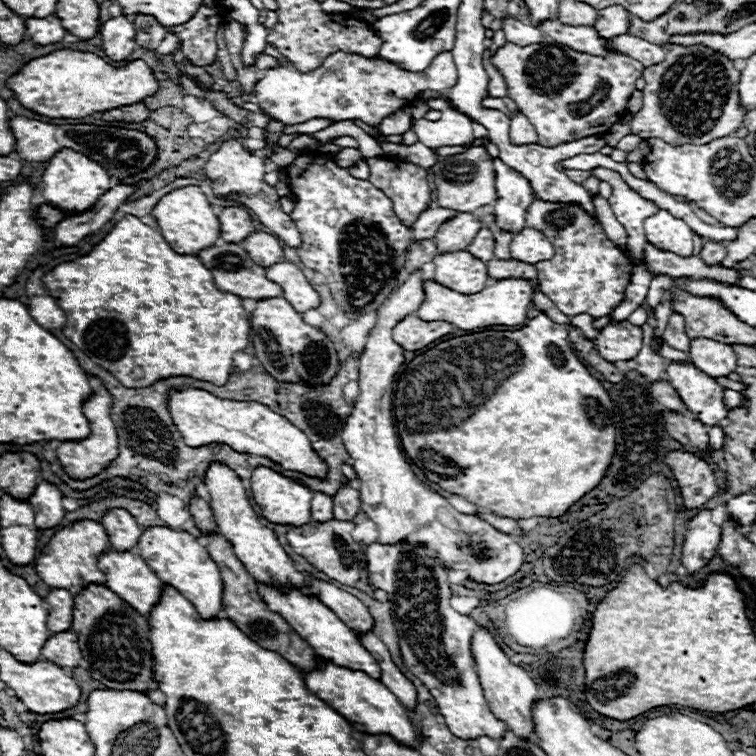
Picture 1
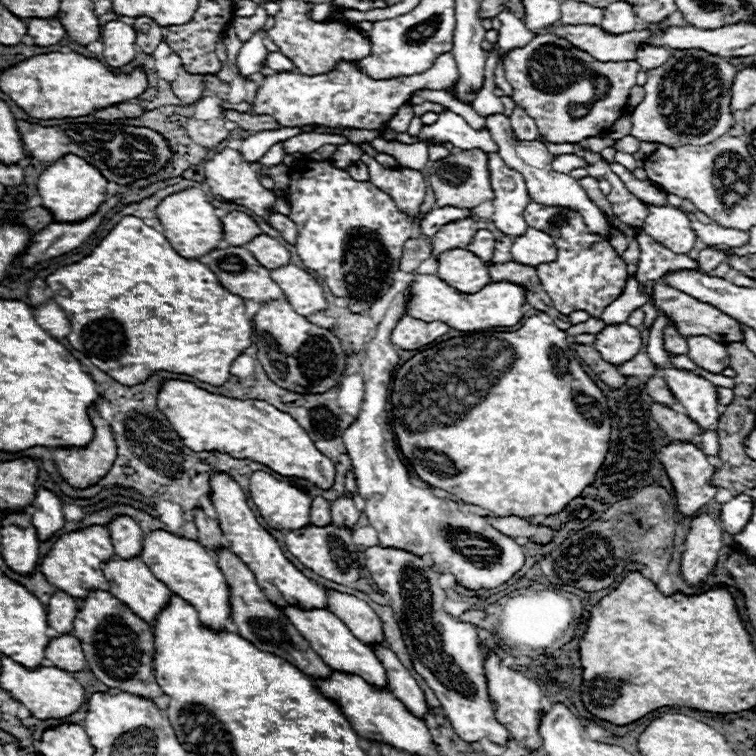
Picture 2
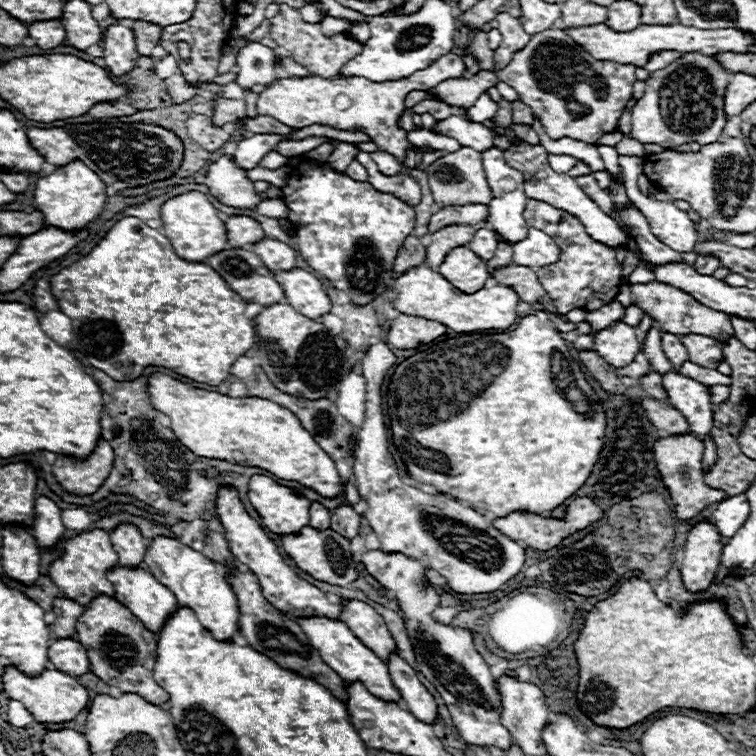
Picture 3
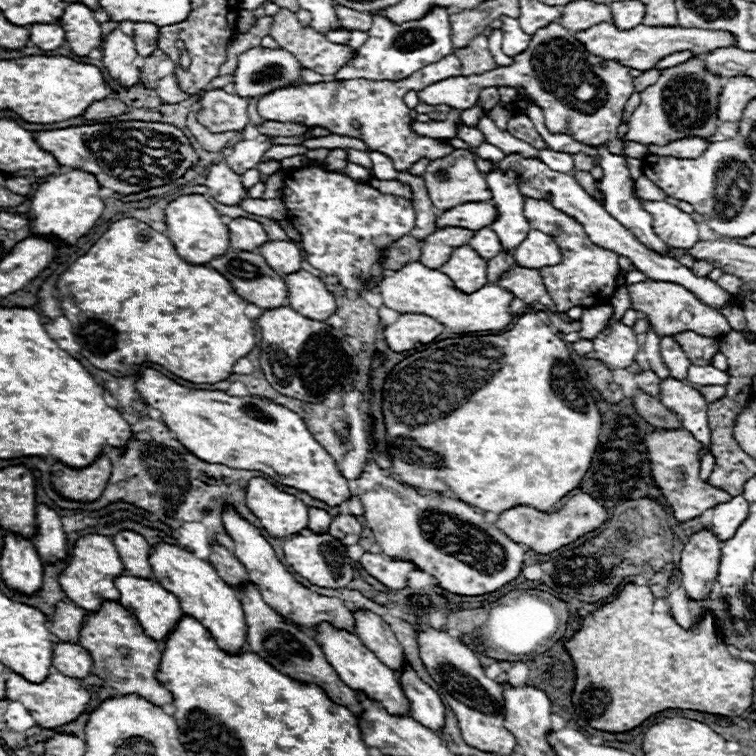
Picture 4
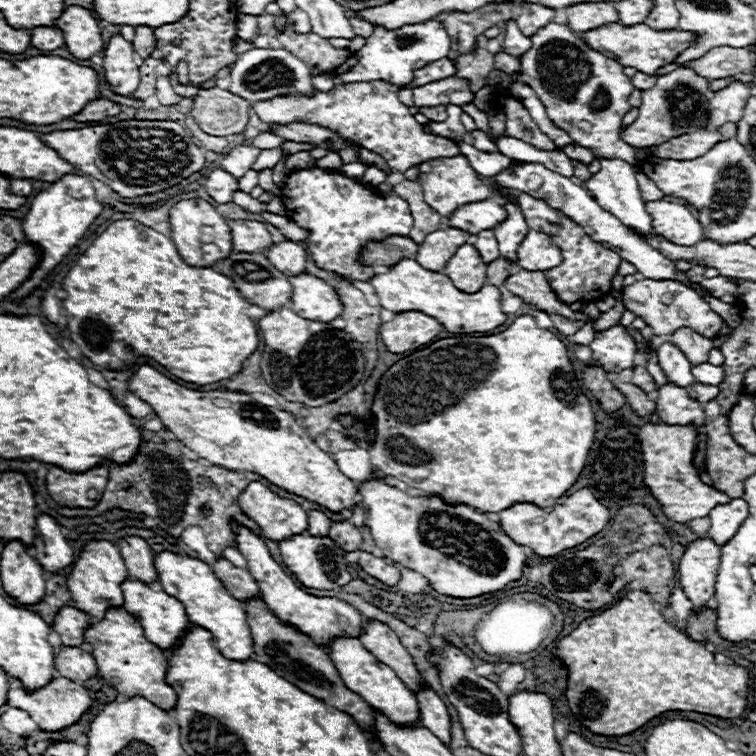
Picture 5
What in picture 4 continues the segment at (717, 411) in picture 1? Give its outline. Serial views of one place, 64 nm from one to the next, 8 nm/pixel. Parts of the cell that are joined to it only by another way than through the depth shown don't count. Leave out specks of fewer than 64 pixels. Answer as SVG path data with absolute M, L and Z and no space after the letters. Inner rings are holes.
M668 376L662 380L662 396L660 402L676 412L680 420L684 420L684 428L692 432L696 440L702 444L700 458L710 446L710 426L708 426L708 402L706 398L688 382L676 380Z

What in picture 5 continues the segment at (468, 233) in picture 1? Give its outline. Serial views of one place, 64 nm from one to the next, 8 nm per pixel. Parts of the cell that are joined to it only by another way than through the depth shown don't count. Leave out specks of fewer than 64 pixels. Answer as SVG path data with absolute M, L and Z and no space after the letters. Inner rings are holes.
M446 228L446 230L436 230L432 234L428 234L424 238L424 242L420 244L418 256L416 260L430 270L442 270L446 260L450 260L450 256L454 256L454 248L458 248L458 244L466 244L468 240L468 232L458 230L458 228Z

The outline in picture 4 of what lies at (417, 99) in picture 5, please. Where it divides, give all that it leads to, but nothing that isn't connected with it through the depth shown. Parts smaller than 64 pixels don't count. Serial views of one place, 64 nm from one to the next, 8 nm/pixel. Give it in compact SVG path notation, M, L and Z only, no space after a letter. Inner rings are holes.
M548 24L542 32L536 32L530 46L514 56L510 66L498 66L484 74L458 76L450 80L440 80L430 88L418 92L420 102L426 104L450 104L458 110L468 110L478 102L480 90L488 86L512 86L524 88L526 98L538 104L546 118L546 128L552 134L568 134L578 142L598 148L606 144L612 154L622 154L622 140L616 138L616 130L622 120L624 106L634 92L630 68L612 60L598 58L590 54L570 30L560 24ZM574 98L588 104L590 112L574 108Z

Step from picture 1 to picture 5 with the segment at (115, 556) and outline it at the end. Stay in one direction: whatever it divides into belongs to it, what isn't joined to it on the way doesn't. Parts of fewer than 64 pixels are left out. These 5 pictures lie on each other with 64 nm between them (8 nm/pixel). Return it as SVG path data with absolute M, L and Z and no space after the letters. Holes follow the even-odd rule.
M126 578L120 586L122 586L122 594L124 594L124 608L142 624L146 636L150 640L154 640L154 644L158 644L164 650L170 650L176 644L180 644L180 640L190 624L182 602L174 600L174 596L166 594L164 590L152 590L150 584L144 584L140 580Z

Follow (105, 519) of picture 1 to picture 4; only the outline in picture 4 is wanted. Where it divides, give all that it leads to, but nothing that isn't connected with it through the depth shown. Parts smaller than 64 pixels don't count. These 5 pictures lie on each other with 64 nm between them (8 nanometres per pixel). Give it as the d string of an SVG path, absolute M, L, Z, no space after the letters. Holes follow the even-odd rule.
M122 530L114 534L112 540L114 540L114 546L118 548L118 554L126 572L134 572L134 576L152 576L152 568L148 564L152 546L144 540L144 536L132 530Z

